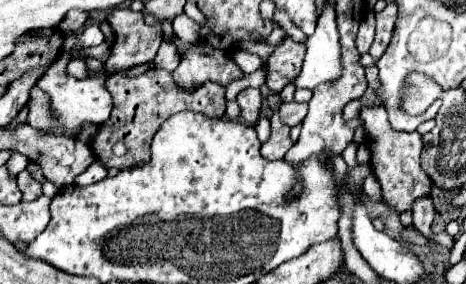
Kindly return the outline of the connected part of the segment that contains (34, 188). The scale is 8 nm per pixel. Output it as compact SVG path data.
M26 170L20 172L16 180L18 180L18 188L20 188L20 192L22 192L22 200L24 200L24 202L36 200L38 196L42 196L42 186L40 186L40 182L32 180L30 174L26 174Z

